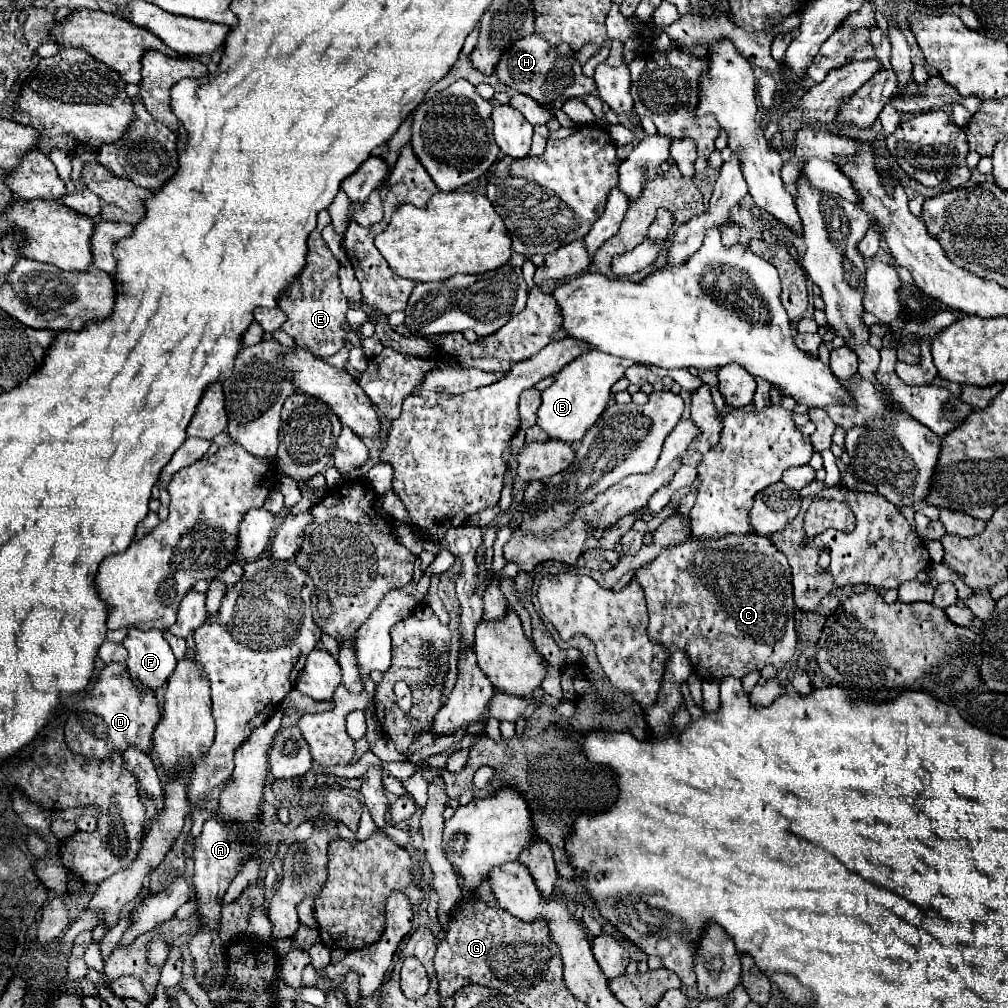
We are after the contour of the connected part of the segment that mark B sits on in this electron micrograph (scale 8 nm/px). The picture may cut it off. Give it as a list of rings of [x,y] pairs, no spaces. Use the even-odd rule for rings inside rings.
[[[590,350],[570,362],[556,374],[556,382],[542,392],[542,406],[538,410],[536,424],[548,434],[552,440],[566,440],[566,442],[580,442],[586,430],[598,420],[598,416],[606,410],[610,388],[616,380],[624,376],[624,370],[632,366],[630,360]]]

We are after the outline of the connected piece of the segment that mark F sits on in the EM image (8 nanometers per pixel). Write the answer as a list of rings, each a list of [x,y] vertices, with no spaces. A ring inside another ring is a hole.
[[[128,628],[122,644],[128,650],[128,672],[140,688],[158,690],[176,668],[176,658],[158,628],[148,632]]]

